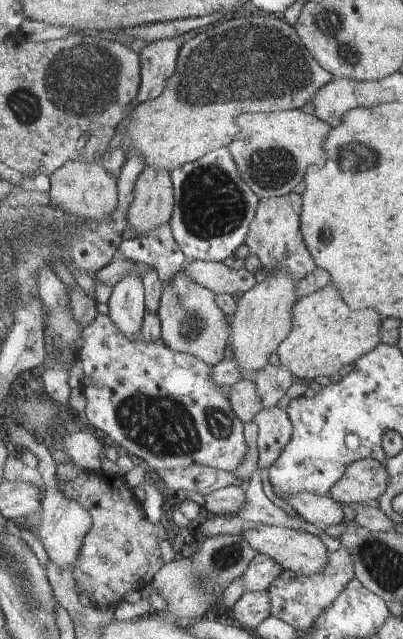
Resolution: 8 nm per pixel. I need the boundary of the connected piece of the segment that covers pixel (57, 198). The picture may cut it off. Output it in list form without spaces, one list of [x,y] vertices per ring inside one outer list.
[[[86,159],[67,162],[50,176],[50,203],[67,214],[77,214],[93,222],[105,222],[119,206],[118,180],[105,170],[100,159],[98,164]]]

